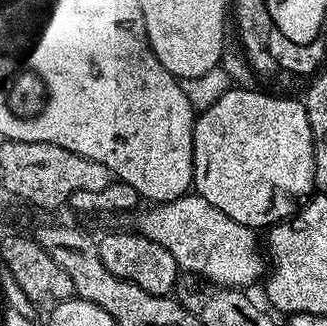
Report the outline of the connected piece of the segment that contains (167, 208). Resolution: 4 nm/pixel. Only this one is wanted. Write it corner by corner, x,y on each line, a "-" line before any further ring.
189,192
183,198
152,204
147,208
149,210
141,209
135,215
135,233
166,248
183,273
185,270
188,274
197,274
200,277
197,279
220,288
249,288
260,277
265,277
266,258
265,255
264,258
260,255
260,250
256,247
256,238
252,235
255,233
249,227
230,220
226,212
218,212
214,204
199,194

